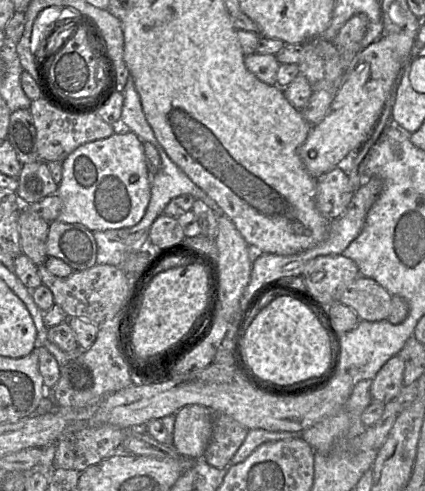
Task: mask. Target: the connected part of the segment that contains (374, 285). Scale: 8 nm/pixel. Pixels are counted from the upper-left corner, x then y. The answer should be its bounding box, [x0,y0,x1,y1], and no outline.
[338,276,392,322]

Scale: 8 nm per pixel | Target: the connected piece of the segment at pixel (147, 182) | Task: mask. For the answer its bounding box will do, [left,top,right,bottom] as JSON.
[56,132,151,232]

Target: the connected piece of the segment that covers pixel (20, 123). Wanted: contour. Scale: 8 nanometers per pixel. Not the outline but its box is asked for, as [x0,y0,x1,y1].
[6,109,40,165]

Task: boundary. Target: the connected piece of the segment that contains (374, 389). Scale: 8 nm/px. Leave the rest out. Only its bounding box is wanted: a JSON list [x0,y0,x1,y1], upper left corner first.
[370,355,405,403]

